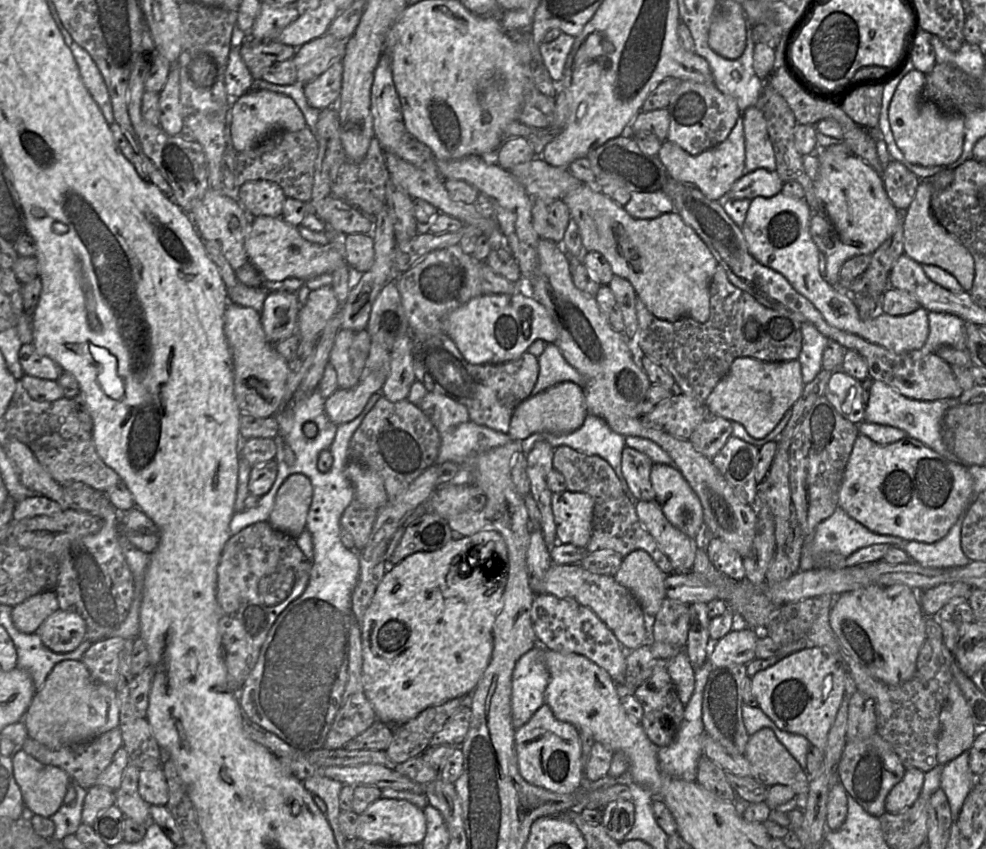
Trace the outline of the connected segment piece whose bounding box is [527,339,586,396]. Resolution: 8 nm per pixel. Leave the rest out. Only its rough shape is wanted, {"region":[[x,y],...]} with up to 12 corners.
{"region":[[538,339],[527,353],[540,366],[530,395],[565,381],[585,386],[556,344]]}

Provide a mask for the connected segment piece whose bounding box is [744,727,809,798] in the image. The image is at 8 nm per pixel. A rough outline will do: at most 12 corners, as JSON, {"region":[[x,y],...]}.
{"region":[[773,730],[749,736],[754,779],[807,797],[809,777]]}

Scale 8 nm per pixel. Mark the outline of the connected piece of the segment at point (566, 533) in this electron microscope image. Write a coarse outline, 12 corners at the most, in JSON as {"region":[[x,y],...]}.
{"region":[[552,493],[559,543],[585,548],[595,501],[584,493]]}

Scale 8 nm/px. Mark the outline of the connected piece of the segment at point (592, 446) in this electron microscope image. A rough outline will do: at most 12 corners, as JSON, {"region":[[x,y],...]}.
{"region":[[587,415],[567,434],[534,433],[520,441],[526,455],[546,440],[609,463],[624,493],[635,506],[621,471],[625,437],[601,418]]}

